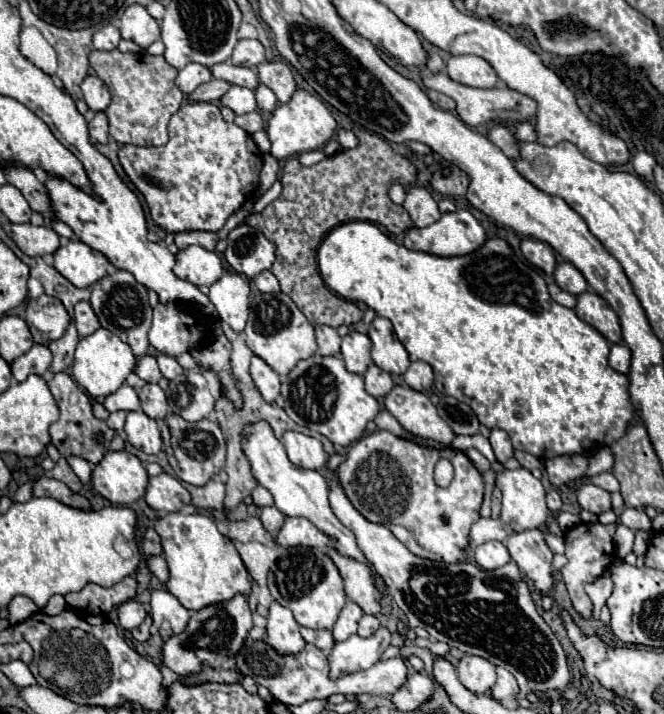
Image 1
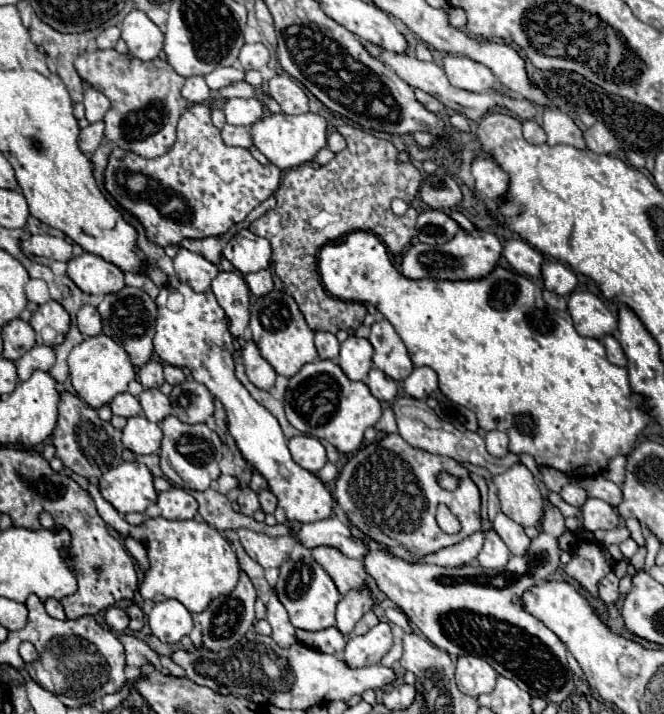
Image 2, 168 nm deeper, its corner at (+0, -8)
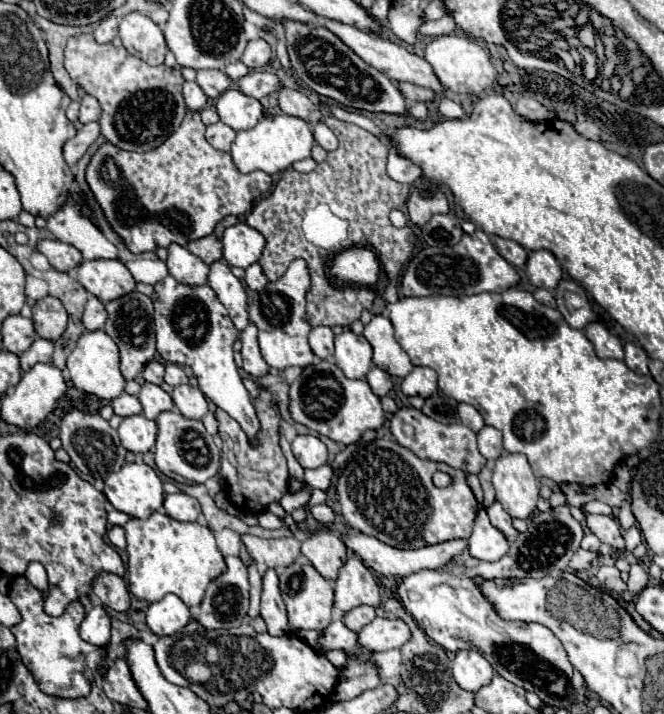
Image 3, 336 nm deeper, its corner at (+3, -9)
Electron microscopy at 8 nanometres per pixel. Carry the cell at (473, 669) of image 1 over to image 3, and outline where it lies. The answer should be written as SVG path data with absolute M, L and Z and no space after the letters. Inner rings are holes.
M458 651L452 661L452 675L464 691L476 693L494 677L494 669L478 651Z

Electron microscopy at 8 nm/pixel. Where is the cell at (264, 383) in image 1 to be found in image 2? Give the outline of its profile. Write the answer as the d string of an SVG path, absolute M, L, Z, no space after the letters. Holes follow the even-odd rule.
M249 340L243 348L243 364L245 364L245 372L249 376L249 380L261 388L261 390L271 390L277 378L277 372L273 370L273 366L261 356L257 344L253 340Z

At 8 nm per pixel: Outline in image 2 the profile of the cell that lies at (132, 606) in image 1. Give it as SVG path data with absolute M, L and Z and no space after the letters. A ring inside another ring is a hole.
M107 608L105 610L105 624L115 632L123 632L129 626L129 616L121 608Z

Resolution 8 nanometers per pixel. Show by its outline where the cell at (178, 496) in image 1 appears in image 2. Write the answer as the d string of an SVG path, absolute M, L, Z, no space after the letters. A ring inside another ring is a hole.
M179 486L159 492L157 506L161 508L161 516L169 520L191 520L197 514L197 500Z

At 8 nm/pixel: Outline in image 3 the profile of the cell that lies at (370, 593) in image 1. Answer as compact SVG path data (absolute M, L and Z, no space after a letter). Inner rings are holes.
M324 527L316 529L312 537L308 537L302 543L302 555L314 565L314 569L324 579L338 579L338 571L342 569L342 563L346 563L346 545L340 537L328 533Z

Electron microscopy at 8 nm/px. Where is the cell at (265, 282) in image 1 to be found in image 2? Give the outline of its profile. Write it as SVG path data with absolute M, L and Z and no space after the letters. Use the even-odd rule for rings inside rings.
M259 270L259 272L253 272L253 274L247 274L245 276L245 282L249 286L249 290L255 294L255 296L265 296L269 290L273 290L273 276L269 270Z

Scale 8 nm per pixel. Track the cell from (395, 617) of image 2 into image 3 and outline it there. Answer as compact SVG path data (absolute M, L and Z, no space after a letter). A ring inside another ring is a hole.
M348 553L348 561L344 563L336 579L334 593L336 593L334 605L342 613L348 613L358 605L370 605L370 607L382 605L374 575L354 553Z

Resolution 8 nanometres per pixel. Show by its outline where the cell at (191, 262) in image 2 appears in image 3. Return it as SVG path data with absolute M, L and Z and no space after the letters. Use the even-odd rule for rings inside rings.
M172 243L168 247L168 271L170 275L184 285L206 285L206 277L208 277L208 265L202 263L202 259L198 259L196 255L190 255L188 249L184 249L182 245Z

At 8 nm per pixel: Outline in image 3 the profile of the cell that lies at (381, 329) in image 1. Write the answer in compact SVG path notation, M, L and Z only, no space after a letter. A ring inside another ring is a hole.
M374 315L364 329L364 337L374 349L372 361L392 377L406 377L412 371L412 361L394 339L392 323L386 315Z

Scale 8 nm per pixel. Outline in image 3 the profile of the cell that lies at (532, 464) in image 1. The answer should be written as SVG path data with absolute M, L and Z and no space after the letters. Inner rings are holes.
M400 407L390 417L390 431L402 447L414 451L422 459L442 461L442 463L448 463L450 467L456 467L456 469L462 469L468 473L478 473L486 465L486 459L476 449L476 433L470 431L462 423L442 425L442 423L434 421L432 417L426 417L422 411L414 409L414 407Z

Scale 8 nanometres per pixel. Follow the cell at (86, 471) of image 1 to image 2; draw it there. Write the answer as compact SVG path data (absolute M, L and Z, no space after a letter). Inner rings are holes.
M89 486L89 494L97 504L99 516L113 526L117 532L125 532L127 536L145 544L149 568L145 570L143 582L139 584L139 594L145 600L161 602L175 598L189 612L201 612L217 594L229 594L239 580L239 564L237 556L229 548L223 534L211 528L207 522L195 520L167 520L163 516L147 518L139 526L131 526L119 516L119 512L99 494L97 486Z

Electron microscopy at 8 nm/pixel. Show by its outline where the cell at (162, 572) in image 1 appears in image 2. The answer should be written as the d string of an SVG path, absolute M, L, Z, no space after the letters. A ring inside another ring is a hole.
M125 538L125 550L139 562L141 568L147 568L147 552L141 542L137 542L133 538Z

